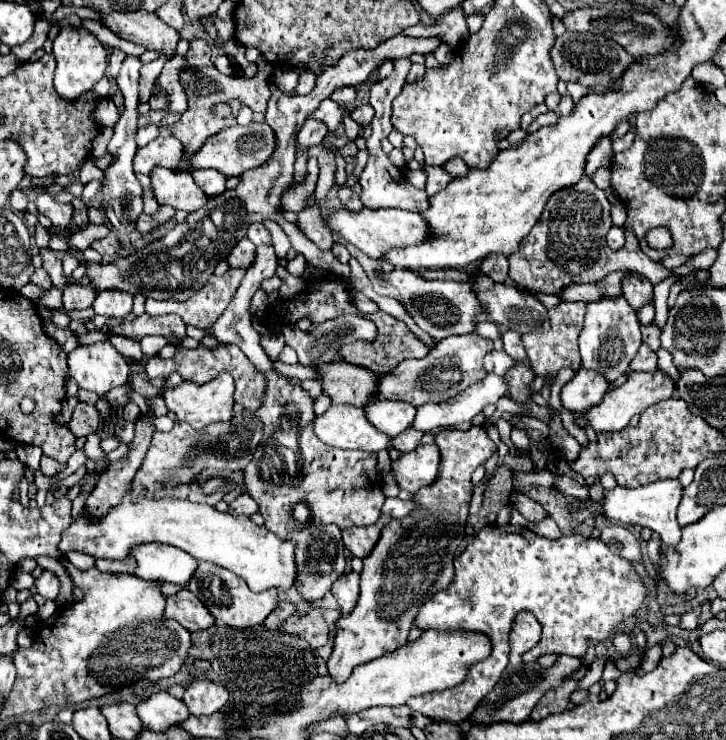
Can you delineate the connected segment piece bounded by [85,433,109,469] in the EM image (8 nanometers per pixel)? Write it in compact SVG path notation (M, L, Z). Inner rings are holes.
M91 433L87 435L87 443L85 443L85 453L87 453L87 459L93 459L95 463L103 463L103 469L109 465L109 461L105 461L105 453L101 451L99 447L99 435L97 433Z

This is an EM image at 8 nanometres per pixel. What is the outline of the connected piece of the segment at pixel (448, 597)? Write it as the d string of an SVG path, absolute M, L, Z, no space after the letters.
M485 525L475 539L467 545L467 549L453 561L455 567L455 579L445 587L443 591L435 593L429 601L423 603L419 609L419 615L415 615L415 627L421 631L425 629L437 629L437 631L475 631L483 633L491 639L493 651L487 659L473 663L467 679L459 683L453 689L443 689L435 693L427 693L419 697L412 697L407 701L407 705L425 717L435 717L439 721L451 721L451 723L461 723L465 721L479 701L493 689L493 685L499 681L503 669L507 667L509 661L509 631L513 617L521 609L529 609L537 621L543 627L543 635L537 647L527 651L523 655L525 663L537 661L541 655L555 653L555 655L571 655L585 659L587 655L587 641L605 641L611 637L613 631L617 631L617 625L621 625L625 619L637 613L637 609L643 605L643 599L647 597L647 587L641 581L641 577L635 573L635 567L615 555L601 539L595 537L581 537L581 535L563 535L555 541L541 537L527 527L515 527L515 525Z

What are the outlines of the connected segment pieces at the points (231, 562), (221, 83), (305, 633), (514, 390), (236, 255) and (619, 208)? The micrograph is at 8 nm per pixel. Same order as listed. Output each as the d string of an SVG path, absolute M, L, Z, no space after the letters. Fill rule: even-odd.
M131 493L123 499L121 505L109 511L101 521L91 521L83 513L77 521L63 531L59 551L81 551L93 555L95 559L125 559L131 547L139 543L165 543L179 547L193 555L197 561L217 563L235 575L243 577L251 591L259 593L265 589L283 589L295 585L297 563L293 553L293 541L279 539L263 525L251 521L251 517L241 515L233 517L229 513L219 513L211 505L195 505L187 499L145 499L139 495L137 503L131 503Z
M197 39L191 43L189 47L189 53L187 53L187 61L197 67L195 71L187 71L183 73L181 77L181 83L183 87L187 87L187 99L189 99L189 107L187 111L181 115L181 119L173 125L173 137L179 139L183 143L183 151L187 151L187 155L199 151L199 147L205 143L207 137L219 133L221 129L227 129L231 125L237 123L235 115L229 115L229 119L223 119L223 117L217 117L213 113L213 105L215 103L231 103L231 101L239 101L243 105L247 105L249 109L253 109L255 113L263 113L267 109L267 101L269 101L269 87L267 87L267 81L269 81L269 75L273 71L273 67L269 63L265 63L263 57L257 59L257 73L251 79L245 79L245 77L227 77L223 73L219 73L215 69L215 65L211 63L211 49L209 45L203 41L203 39Z
M317 607L305 611L303 615L291 615L281 623L281 631L305 639L313 649L319 649L329 639L329 627Z
M517 361L515 363L515 367L511 367L511 371L507 371L507 383L509 383L509 387L511 387L511 397L515 399L515 401L523 401L523 399L527 399L529 395L527 395L527 385L531 383L531 379L533 379L533 371L531 371L531 365L525 361L525 363L521 363L521 361Z
M245 237L245 239L241 239L235 247L233 247L233 251L229 253L229 257L227 257L227 261L229 261L229 265L231 267L239 267L239 269L247 269L247 267L251 267L251 263L253 263L253 259L255 259L255 245Z
M615 199L613 203L611 203L613 207L611 207L611 217L613 217L613 225L623 225L625 223L625 207L623 207L623 203L619 201L619 199Z

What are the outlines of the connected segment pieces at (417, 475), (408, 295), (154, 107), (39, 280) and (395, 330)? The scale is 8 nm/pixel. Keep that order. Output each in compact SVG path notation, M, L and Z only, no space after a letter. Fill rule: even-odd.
M431 443L419 445L411 453L401 455L397 461L391 463L391 469L401 489L417 493L421 487L427 487L427 483L431 485L437 479L439 461L441 461L439 449L435 443Z
M393 269L391 273L377 271L377 277L399 289L401 303L411 313L413 321L429 333L435 341L441 341L449 335L461 335L475 331L475 323L479 313L485 313L477 297L471 293L471 287L467 283L455 283L455 281L425 281L417 277L409 269Z
M157 85L157 95L153 95L153 97L149 99L151 111L161 111L161 109L167 109L167 101L169 101L167 91L163 91L163 87L159 87L159 85Z
M43 267L35 269L35 273L33 273L33 277L31 277L31 283L39 285L39 287L43 287L43 289L51 289L51 287L53 287L53 285L51 285L51 279L49 279L49 275L47 275L47 271L45 271Z
M383 311L371 313L371 315L367 315L367 317L369 317L369 319L375 323L377 329L379 329L377 341L375 341L375 343L357 341L357 343L351 343L349 347L343 347L343 349L339 351L339 357L341 357L343 361L361 365L361 367L365 367L365 369L369 369L369 371L373 371L373 373L389 373L389 371L393 371L401 361L411 359L411 357L423 359L423 357L429 353L427 345L425 345L421 339L417 339L403 321L391 317L391 315L383 313Z

